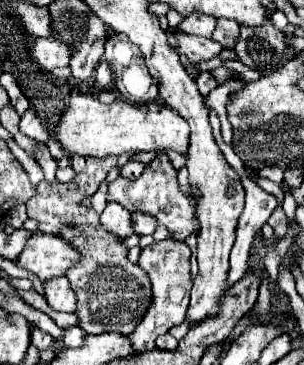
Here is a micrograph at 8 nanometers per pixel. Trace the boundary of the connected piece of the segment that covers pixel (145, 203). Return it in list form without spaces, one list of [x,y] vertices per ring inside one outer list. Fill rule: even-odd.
[[[158,154],[154,158],[154,162],[144,170],[144,174],[136,180],[128,180],[124,176],[118,176],[114,182],[110,182],[108,186],[108,200],[122,204],[124,208],[128,208],[130,212],[142,210],[146,214],[152,214],[158,224],[166,226],[168,232],[176,238],[176,240],[184,240],[186,236],[194,234],[194,230],[198,228],[196,222],[196,198],[186,198],[176,182],[176,174],[178,170],[172,168],[168,156]]]

